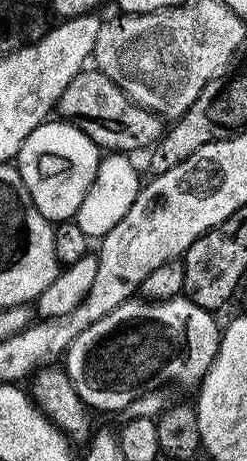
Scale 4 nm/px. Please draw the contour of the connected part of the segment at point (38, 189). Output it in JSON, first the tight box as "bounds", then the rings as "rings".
{"bounds":[17,120,100,224],"rings":[[[48,120],[42,122],[21,144],[17,155],[17,165],[21,180],[35,207],[46,216],[48,222],[60,224],[59,222],[65,221],[66,218],[67,221],[74,219],[81,208],[81,200],[85,200],[85,192],[89,192],[97,176],[100,157],[99,147],[93,144],[93,140],[89,140],[89,136],[85,136],[85,132],[81,132],[81,128],[77,128],[72,122],[66,120]]]}

